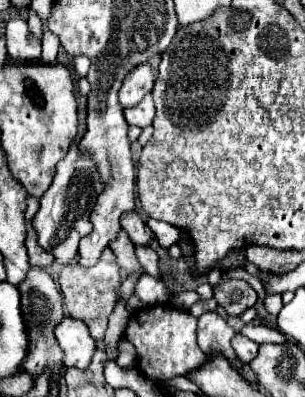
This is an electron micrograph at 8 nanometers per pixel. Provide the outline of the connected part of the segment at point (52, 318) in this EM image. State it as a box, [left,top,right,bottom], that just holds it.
[18,266,64,376]

